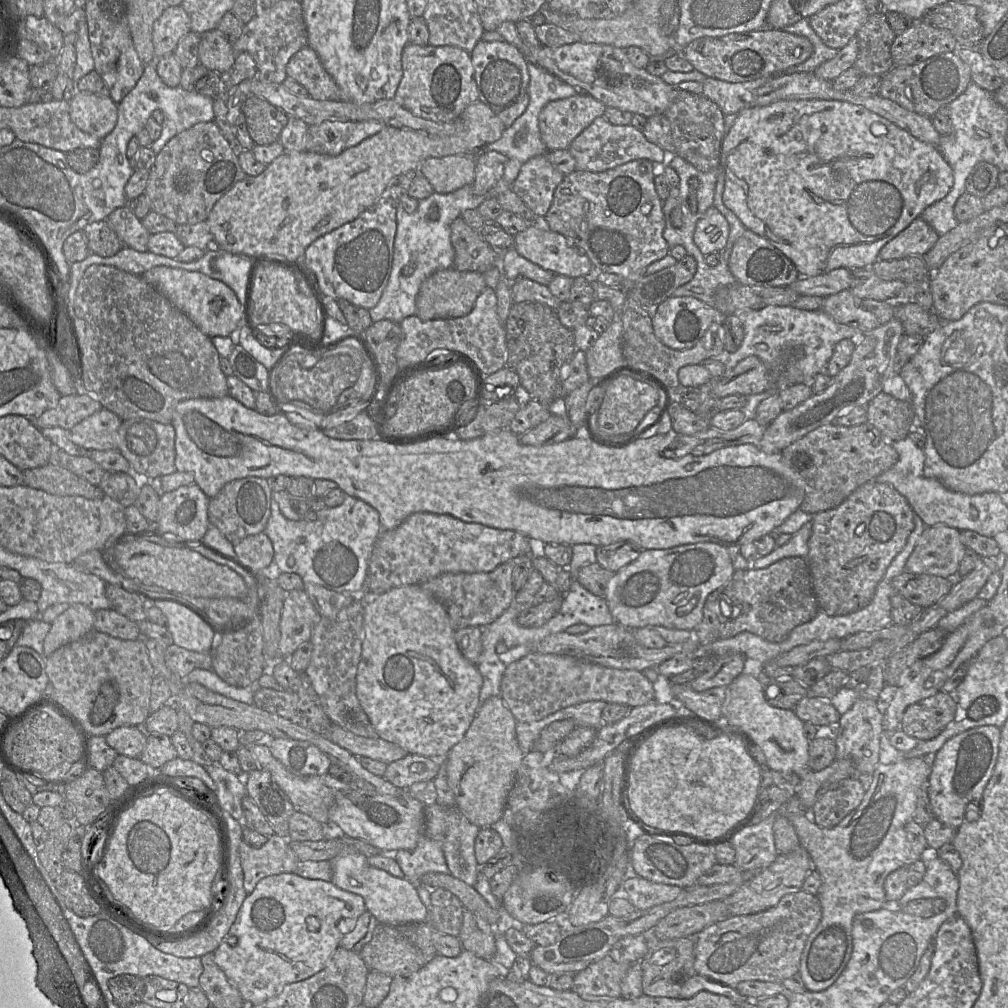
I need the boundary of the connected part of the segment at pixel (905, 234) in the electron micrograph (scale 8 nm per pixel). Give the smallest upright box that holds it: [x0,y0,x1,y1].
[879,216,939,261]

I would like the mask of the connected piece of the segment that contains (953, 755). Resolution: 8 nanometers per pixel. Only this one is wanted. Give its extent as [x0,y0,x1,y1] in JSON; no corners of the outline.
[928,725,1001,830]

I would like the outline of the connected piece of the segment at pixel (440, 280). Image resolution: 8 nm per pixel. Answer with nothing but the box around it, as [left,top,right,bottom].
[416,267,486,321]

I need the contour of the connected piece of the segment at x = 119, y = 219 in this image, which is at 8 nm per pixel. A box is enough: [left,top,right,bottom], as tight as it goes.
[105,204,151,252]

